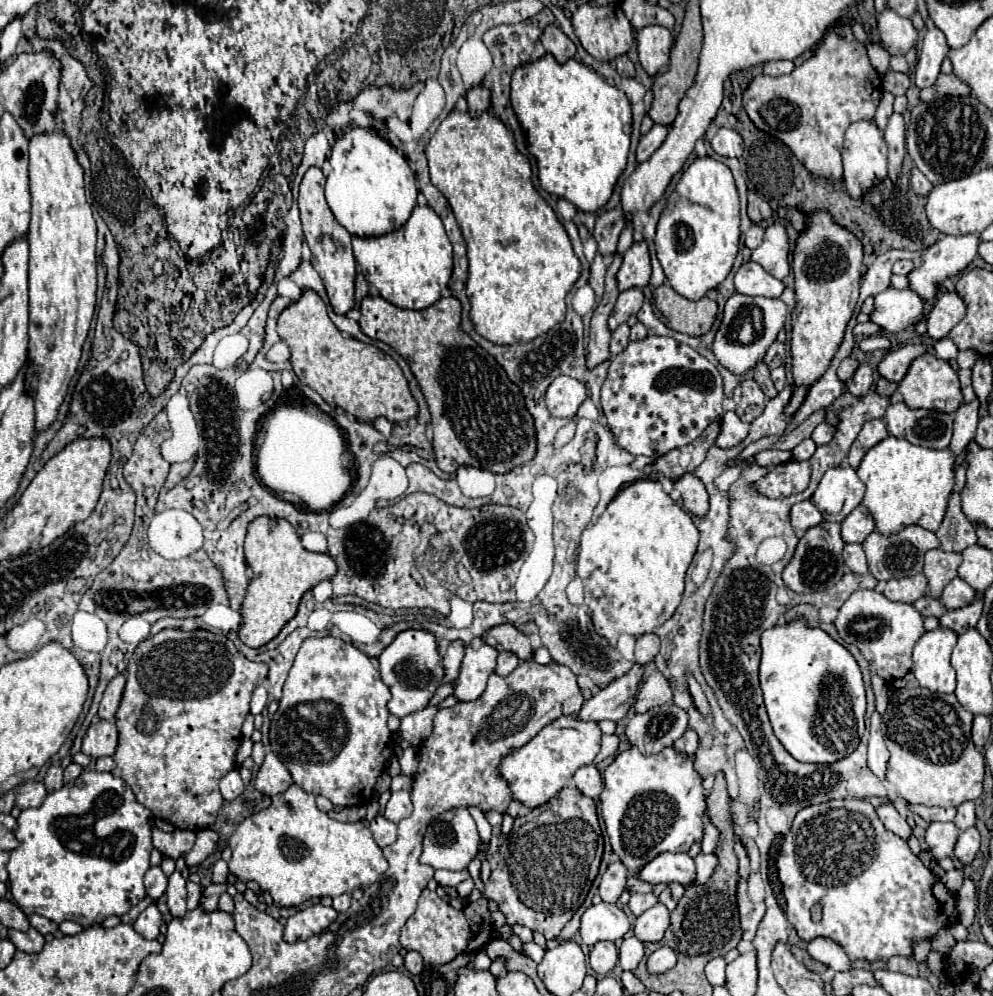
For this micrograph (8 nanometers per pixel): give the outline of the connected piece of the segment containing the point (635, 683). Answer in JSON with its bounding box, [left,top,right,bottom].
[578,664,646,720]

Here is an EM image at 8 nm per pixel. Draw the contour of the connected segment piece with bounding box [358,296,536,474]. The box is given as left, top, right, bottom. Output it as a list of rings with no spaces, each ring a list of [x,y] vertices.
[[[366,296],[360,304],[358,324],[366,336],[392,346],[408,362],[412,374],[416,376],[432,416],[432,446],[438,468],[454,474],[458,466],[472,464],[484,470],[492,470],[494,474],[504,474],[532,460],[532,454],[536,452],[534,422],[524,406],[520,388],[508,380],[502,366],[482,346],[478,346],[466,332],[460,330],[460,310],[462,306],[454,296],[444,296],[424,310],[398,308],[382,296]]]

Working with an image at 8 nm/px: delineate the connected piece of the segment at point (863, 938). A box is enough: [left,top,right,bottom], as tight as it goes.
[776,800,958,960]

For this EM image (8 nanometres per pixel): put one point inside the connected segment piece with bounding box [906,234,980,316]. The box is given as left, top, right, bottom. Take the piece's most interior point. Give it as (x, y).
(951, 254)

